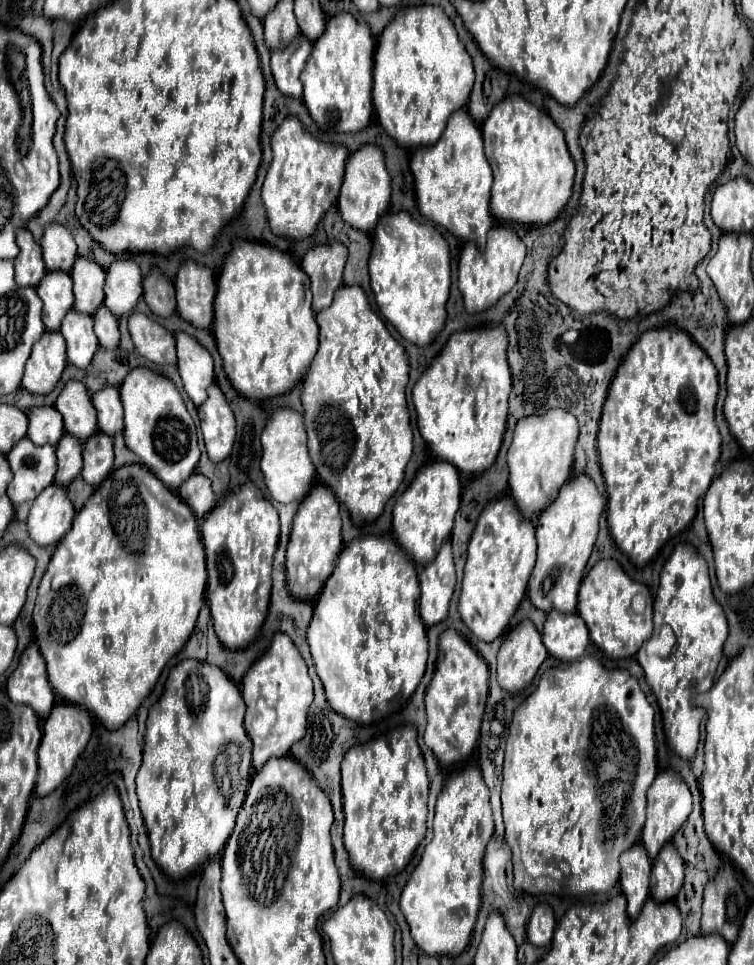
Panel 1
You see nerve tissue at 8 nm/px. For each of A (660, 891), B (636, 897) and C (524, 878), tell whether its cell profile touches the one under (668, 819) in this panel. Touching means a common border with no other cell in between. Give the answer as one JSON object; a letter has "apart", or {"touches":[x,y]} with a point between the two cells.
{"A":{"touches":[660,849]},"B":{"touches":[646,850]},"C":{"touches":[646,805]}}

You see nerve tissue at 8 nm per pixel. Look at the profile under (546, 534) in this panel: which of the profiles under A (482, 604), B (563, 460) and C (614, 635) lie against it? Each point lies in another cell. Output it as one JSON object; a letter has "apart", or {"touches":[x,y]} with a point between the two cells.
{"A":{"touches":[535,556]},"B":{"touches":[554,497]},"C":{"touches":[578,593]}}

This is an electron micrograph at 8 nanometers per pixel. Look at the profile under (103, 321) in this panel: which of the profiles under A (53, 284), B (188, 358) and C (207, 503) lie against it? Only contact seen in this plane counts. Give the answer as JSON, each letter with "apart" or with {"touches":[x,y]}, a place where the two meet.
{"A":"apart","B":"apart","C":"apart"}

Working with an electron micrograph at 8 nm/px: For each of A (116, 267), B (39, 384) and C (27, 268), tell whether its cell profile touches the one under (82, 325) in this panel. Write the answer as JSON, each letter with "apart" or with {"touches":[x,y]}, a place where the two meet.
{"A":"apart","B":{"touches":[65,345]},"C":"apart"}

